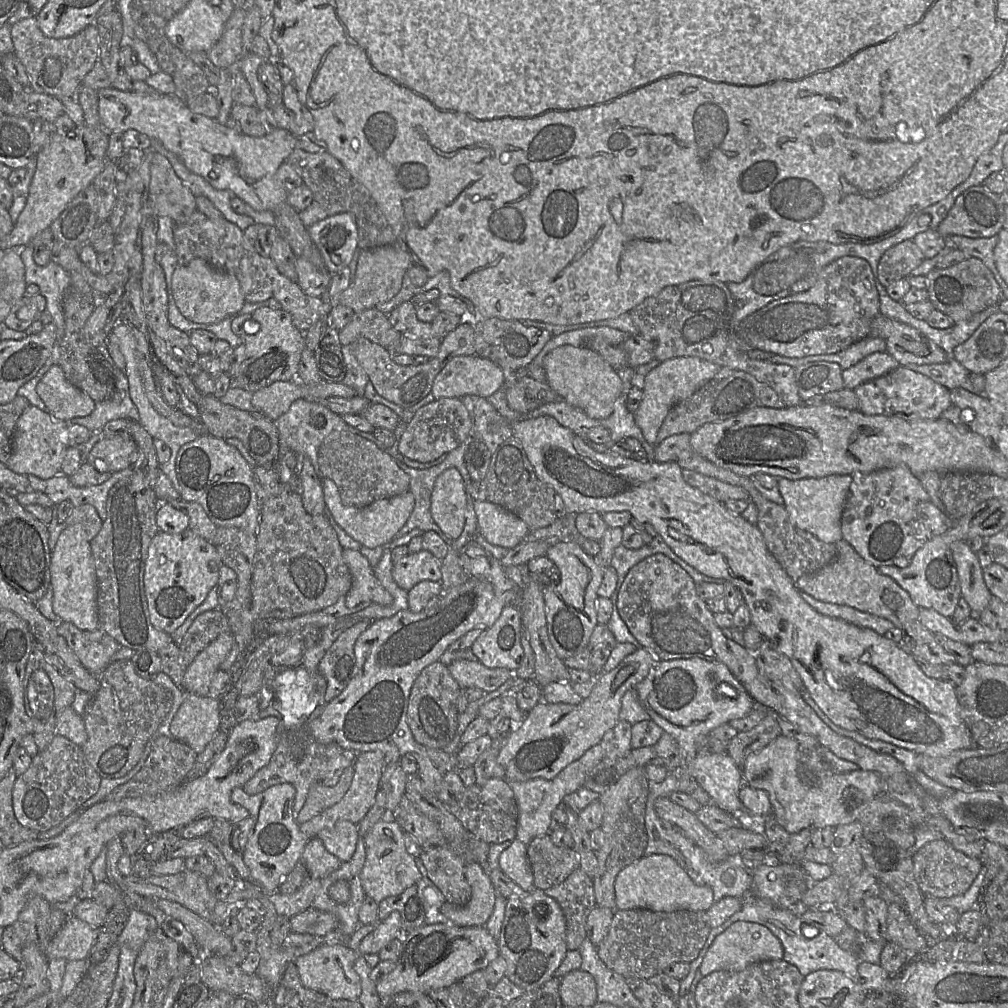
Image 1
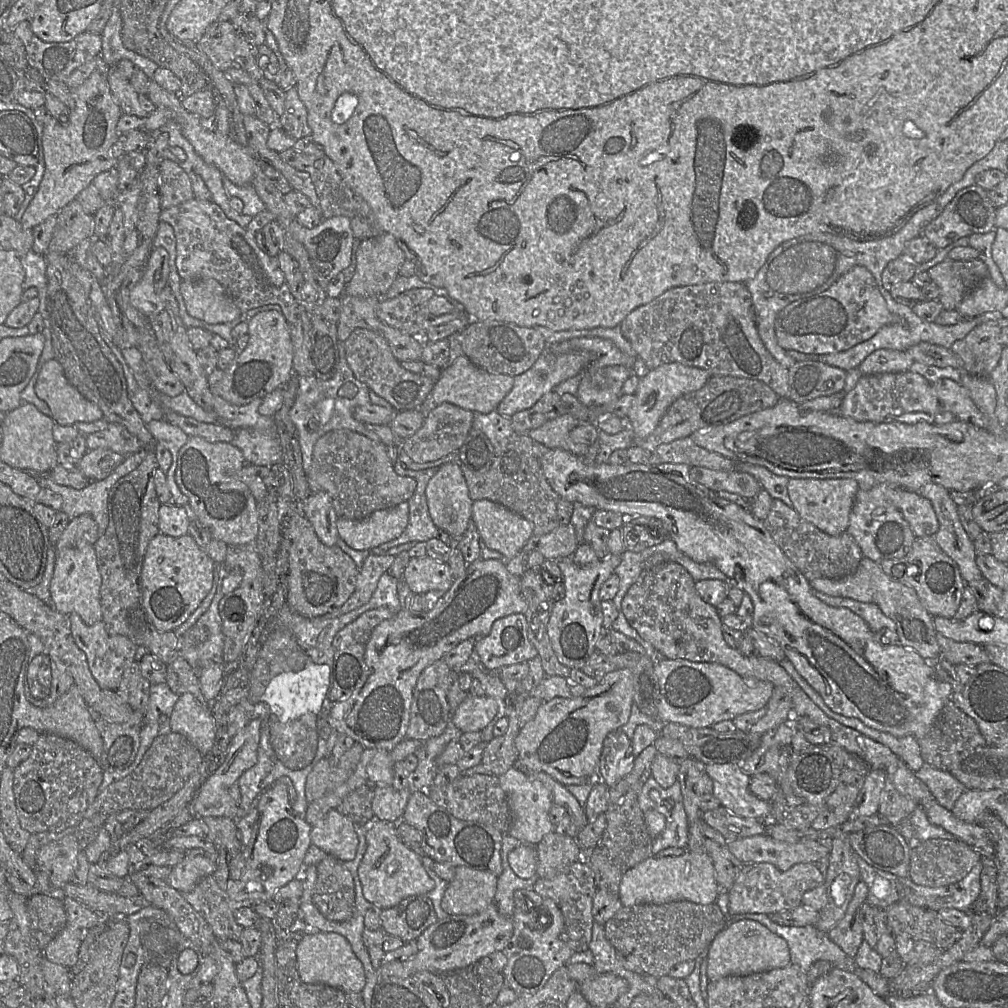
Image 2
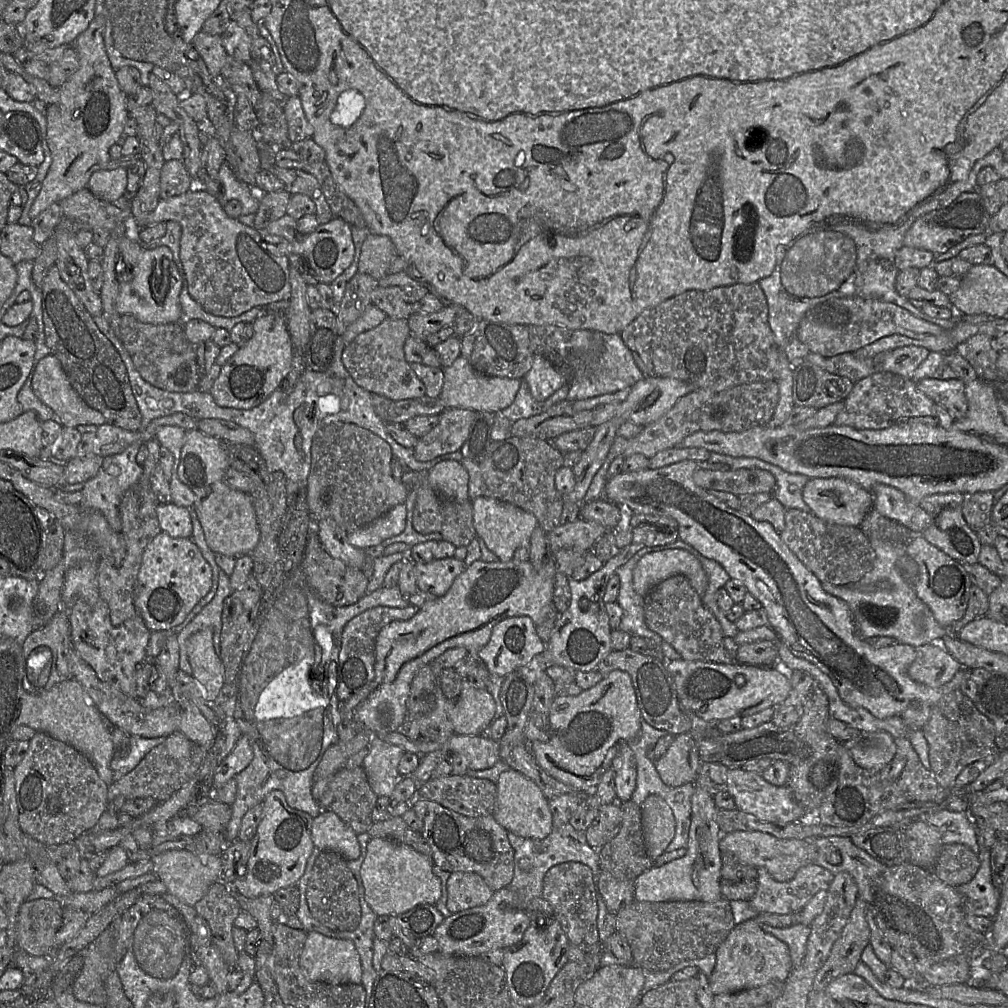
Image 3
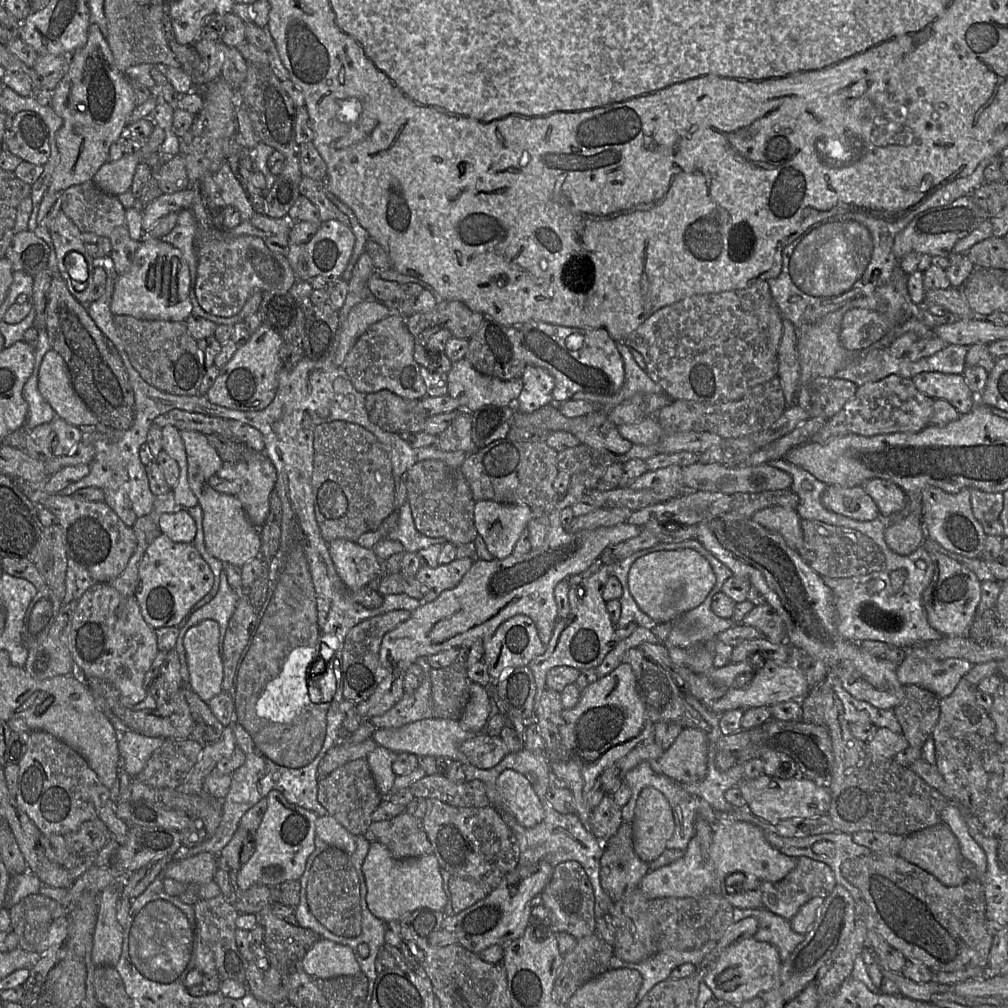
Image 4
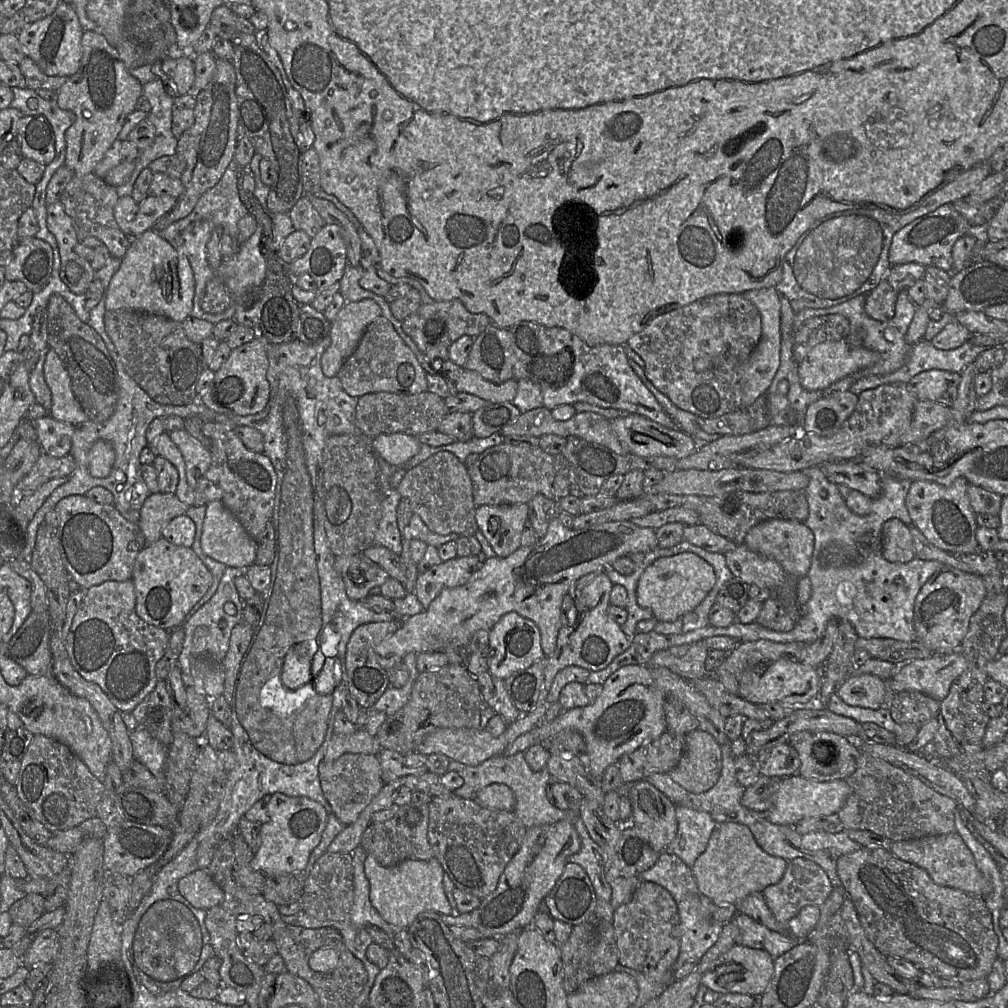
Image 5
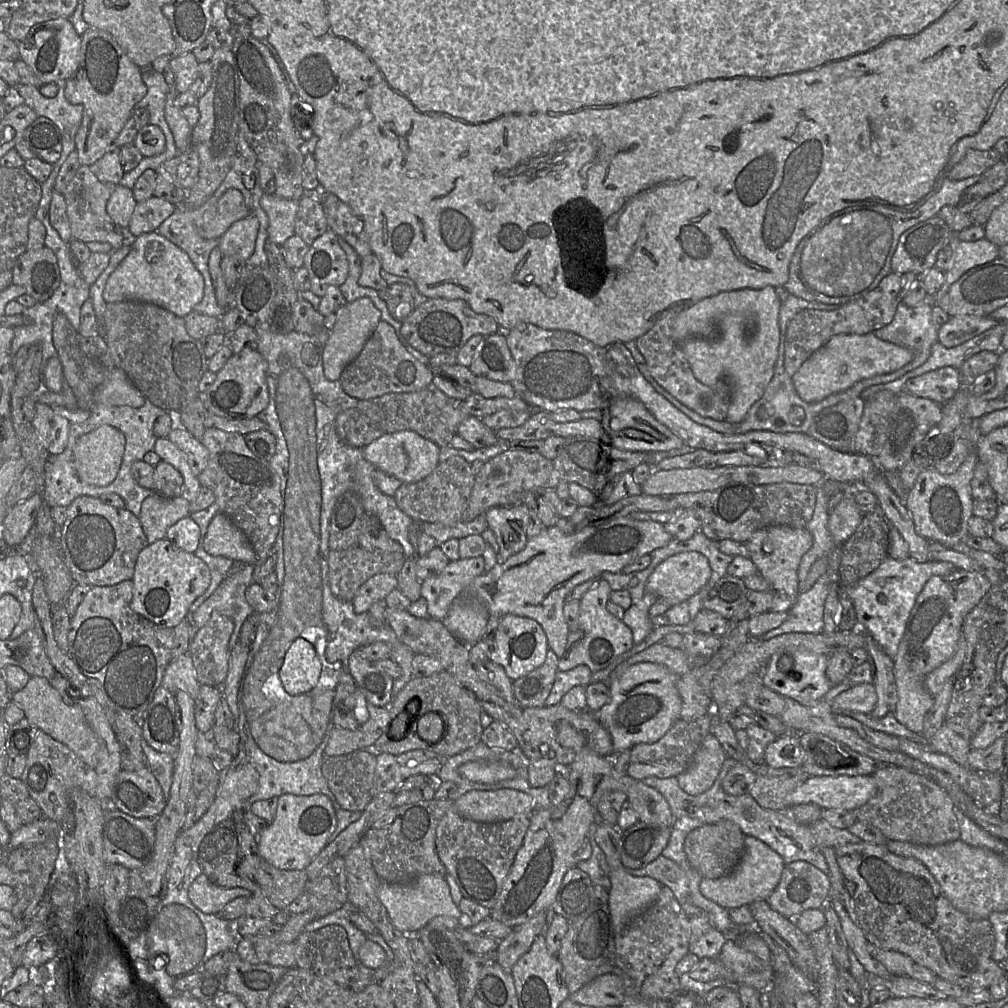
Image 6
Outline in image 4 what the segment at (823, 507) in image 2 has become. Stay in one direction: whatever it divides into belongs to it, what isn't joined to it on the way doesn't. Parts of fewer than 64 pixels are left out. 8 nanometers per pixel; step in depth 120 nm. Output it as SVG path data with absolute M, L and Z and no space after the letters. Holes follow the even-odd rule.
M829 485L821 501L826 509L858 521L871 521L880 514L878 506L862 486Z

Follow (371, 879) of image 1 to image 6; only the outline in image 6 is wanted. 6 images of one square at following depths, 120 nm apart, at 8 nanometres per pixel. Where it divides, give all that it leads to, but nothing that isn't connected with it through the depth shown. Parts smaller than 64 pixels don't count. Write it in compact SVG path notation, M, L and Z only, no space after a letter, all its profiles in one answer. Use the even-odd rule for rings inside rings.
M439 873L422 874L405 884L381 881L377 896L386 908L394 927L409 935L415 934L437 916L452 916L463 921L463 914L451 897L445 876Z

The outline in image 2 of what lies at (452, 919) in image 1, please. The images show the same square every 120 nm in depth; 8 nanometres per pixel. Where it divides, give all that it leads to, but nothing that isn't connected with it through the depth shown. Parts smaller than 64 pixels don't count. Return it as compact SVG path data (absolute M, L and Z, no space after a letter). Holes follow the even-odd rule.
M465 866L455 868L455 876L448 883L441 901L448 915L474 915L494 902L497 876L489 871Z

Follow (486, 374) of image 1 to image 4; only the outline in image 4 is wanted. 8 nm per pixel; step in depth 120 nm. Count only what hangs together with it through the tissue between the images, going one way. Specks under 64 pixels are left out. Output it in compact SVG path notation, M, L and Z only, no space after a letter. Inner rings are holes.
M468 360L453 363L447 373L447 395L460 403L461 410L473 412L483 406L512 406L522 389L522 378L501 380L481 374Z

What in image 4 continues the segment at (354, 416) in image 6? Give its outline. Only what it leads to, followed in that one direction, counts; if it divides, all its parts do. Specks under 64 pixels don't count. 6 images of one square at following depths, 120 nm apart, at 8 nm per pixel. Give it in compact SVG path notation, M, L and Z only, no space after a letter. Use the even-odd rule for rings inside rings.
M389 390L365 396L365 408L370 421L392 433L423 432L430 417L418 399L407 400Z

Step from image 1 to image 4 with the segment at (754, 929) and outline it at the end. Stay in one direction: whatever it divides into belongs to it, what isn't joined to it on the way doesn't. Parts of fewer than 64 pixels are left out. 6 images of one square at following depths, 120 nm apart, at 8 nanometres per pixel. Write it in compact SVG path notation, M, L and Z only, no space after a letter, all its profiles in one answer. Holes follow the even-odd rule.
M751 937L726 948L706 974L704 981L716 1000L737 1004L771 990L778 979L781 965L782 961L775 946Z

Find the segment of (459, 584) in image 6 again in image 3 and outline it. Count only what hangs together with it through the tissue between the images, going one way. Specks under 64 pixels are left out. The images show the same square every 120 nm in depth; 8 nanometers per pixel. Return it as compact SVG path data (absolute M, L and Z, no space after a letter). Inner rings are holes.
M454 557L433 559L428 563L415 564L416 584L419 590L441 597L449 590L454 580L466 565Z

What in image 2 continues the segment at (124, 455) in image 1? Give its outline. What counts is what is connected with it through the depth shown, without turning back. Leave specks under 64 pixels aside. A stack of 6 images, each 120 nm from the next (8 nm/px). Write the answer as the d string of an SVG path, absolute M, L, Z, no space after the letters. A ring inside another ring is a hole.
M105 448L88 450L78 462L77 468L89 481L98 481L110 475L125 457Z

